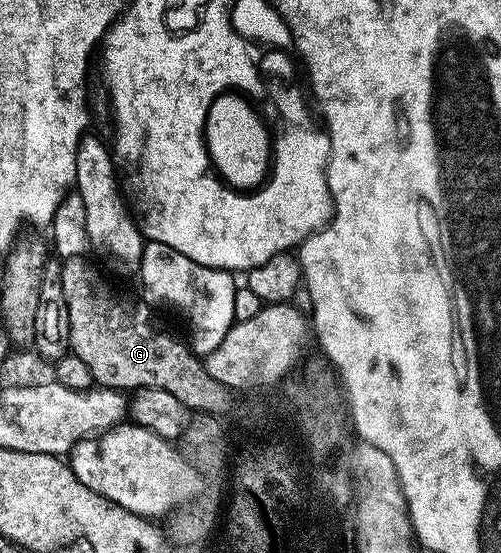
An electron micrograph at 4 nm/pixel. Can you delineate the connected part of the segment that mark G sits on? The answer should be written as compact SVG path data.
M83 256L63 260L60 276L65 306L68 308L69 348L77 354L77 358L81 358L81 362L85 362L85 366L89 366L89 374L96 385L118 390L169 390L173 398L177 398L189 410L195 411L196 408L200 414L206 414L213 407L211 399L203 396L203 372L207 369L206 363L196 356L184 341L182 344L181 341L174 340L169 333L158 332L151 325L152 309L146 303L138 299L122 300L107 285L106 278Z

